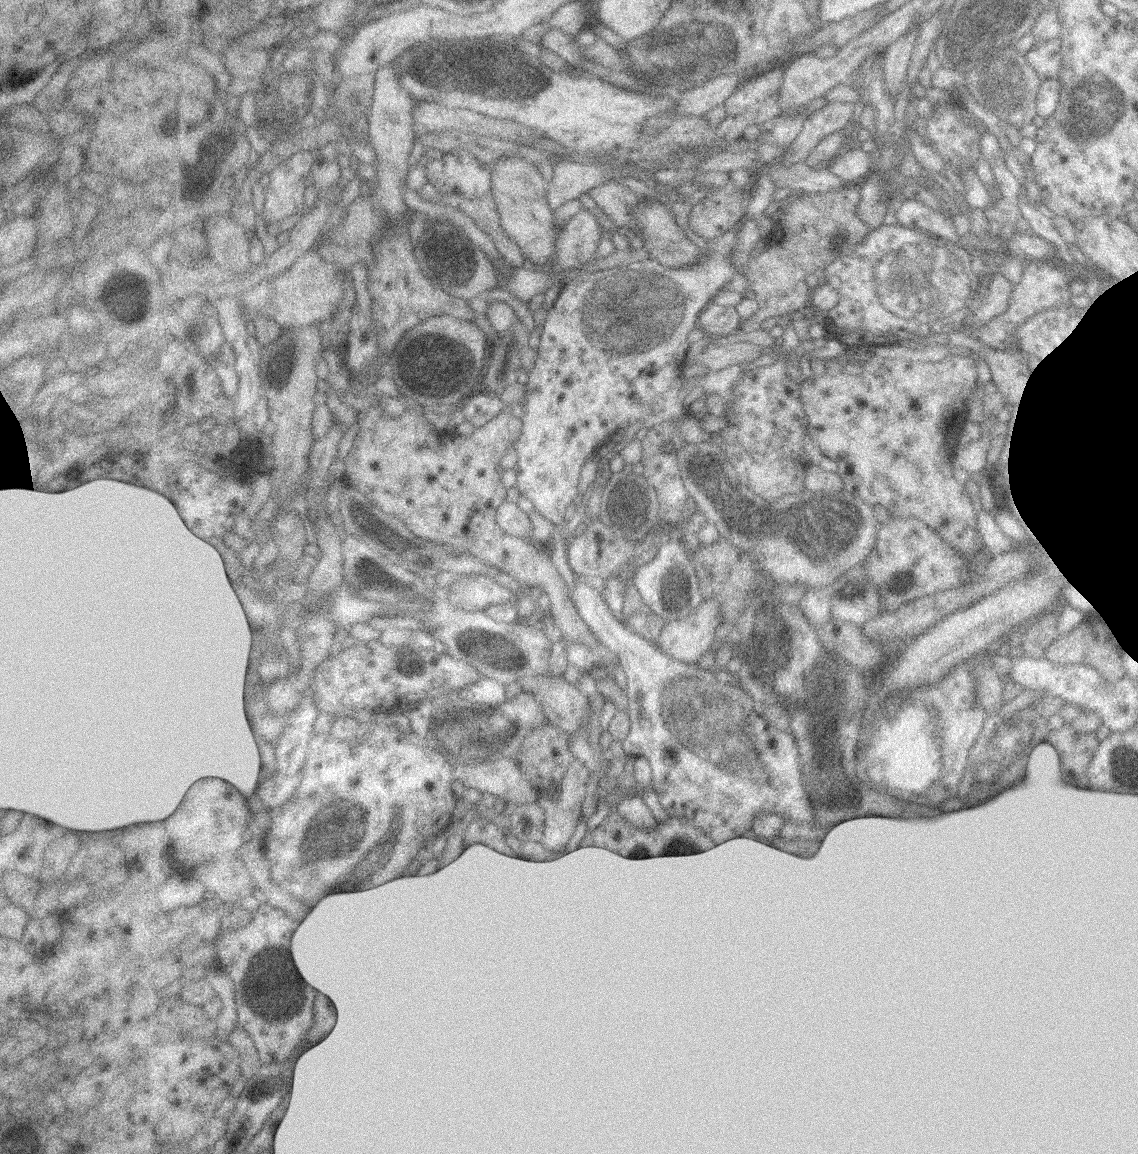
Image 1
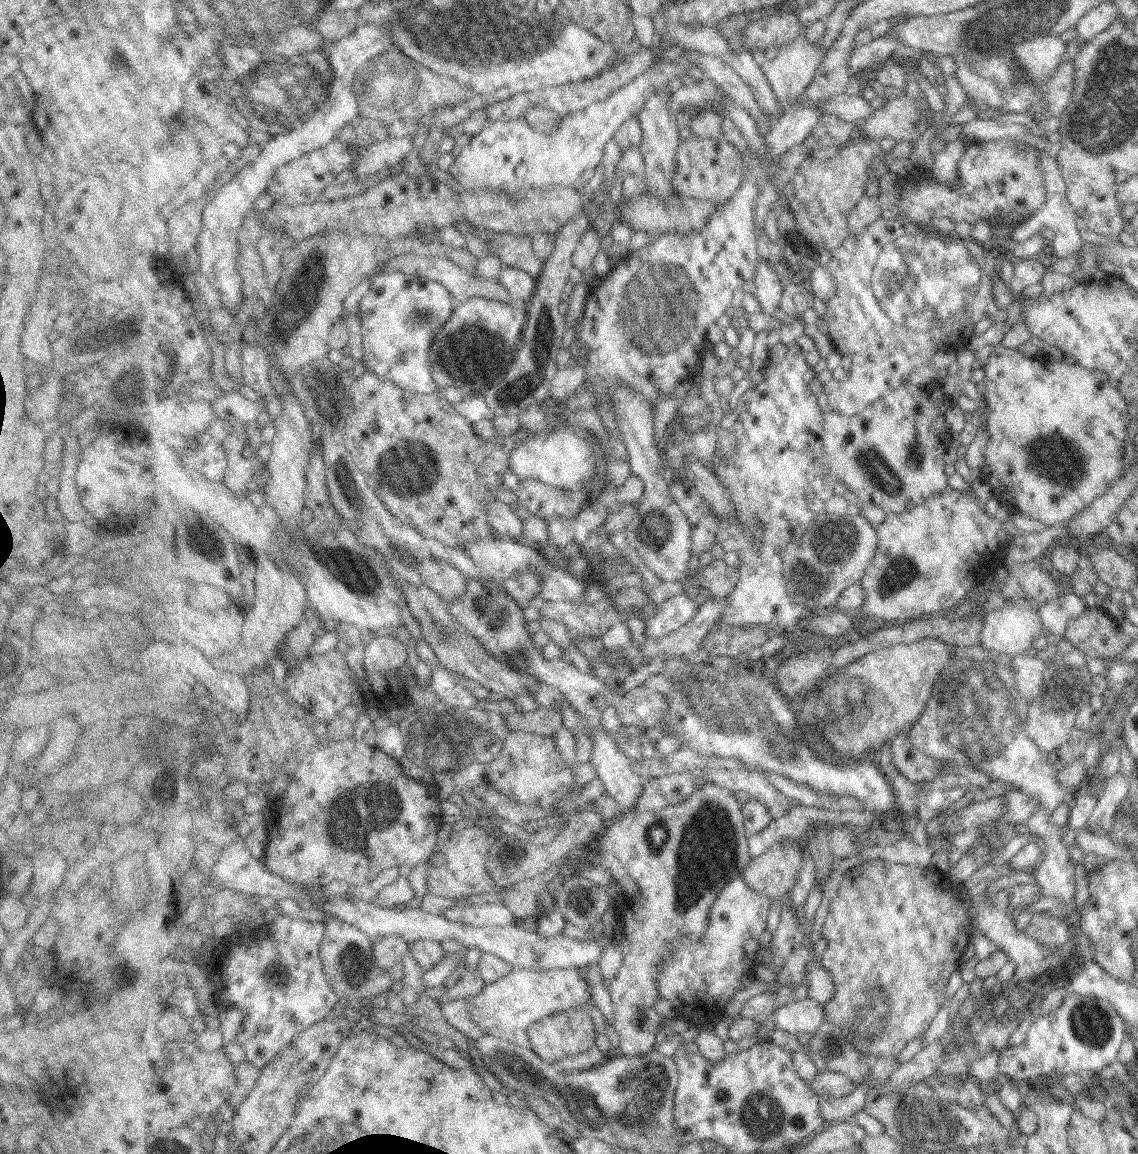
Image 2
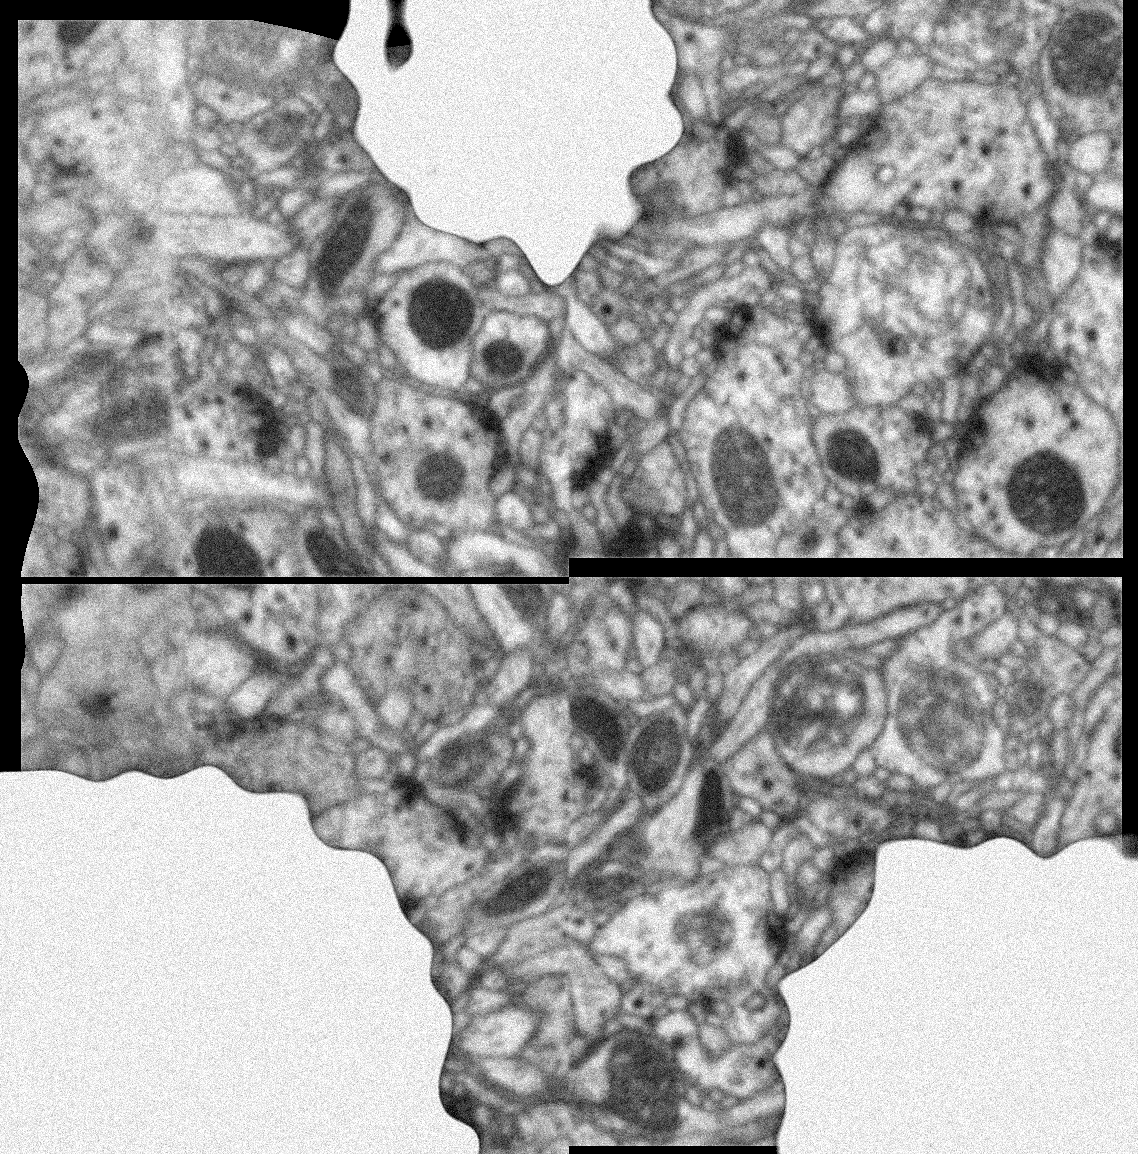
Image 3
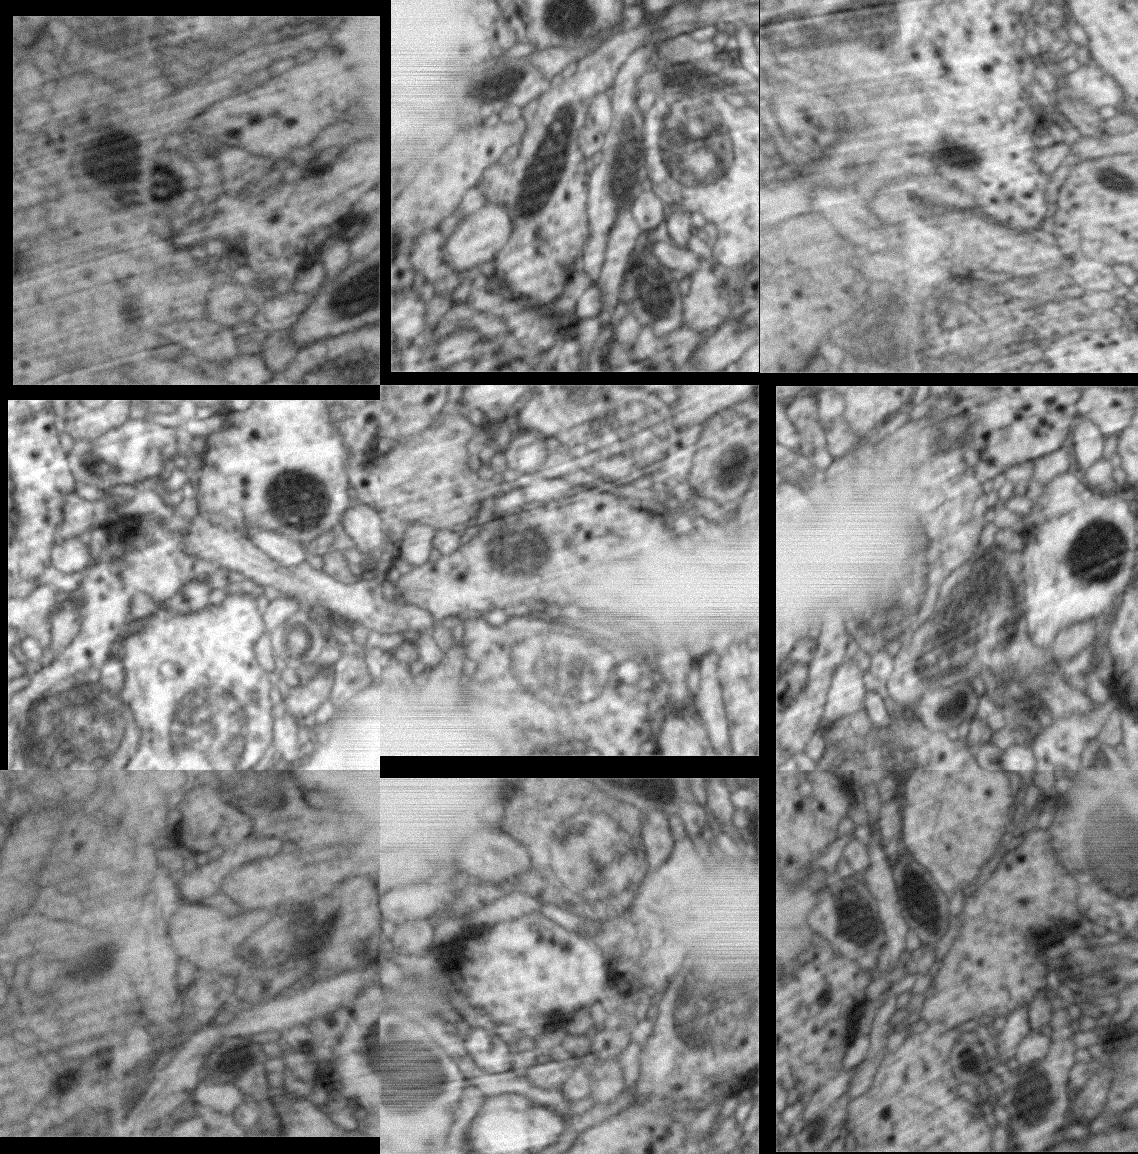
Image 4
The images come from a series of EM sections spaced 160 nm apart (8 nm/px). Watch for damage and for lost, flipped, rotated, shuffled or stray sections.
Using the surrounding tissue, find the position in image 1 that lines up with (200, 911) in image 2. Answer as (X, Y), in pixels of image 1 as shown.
(191, 909)

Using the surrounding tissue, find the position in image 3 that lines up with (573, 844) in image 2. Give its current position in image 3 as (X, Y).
(571, 845)

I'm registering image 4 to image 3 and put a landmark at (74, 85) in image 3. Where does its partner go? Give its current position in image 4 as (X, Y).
(64, 800)

